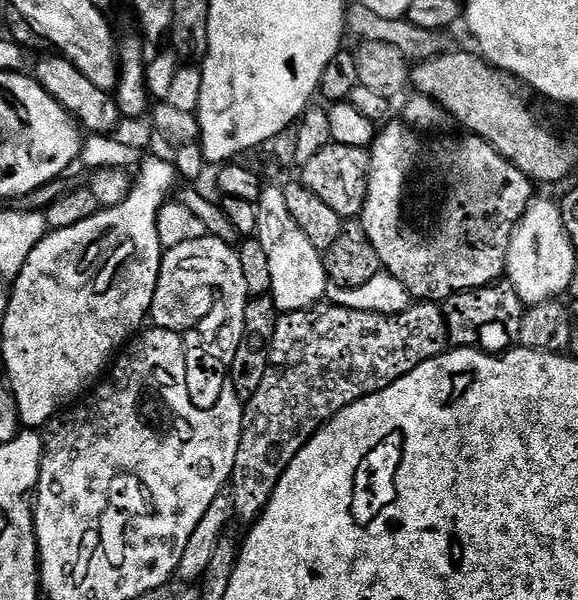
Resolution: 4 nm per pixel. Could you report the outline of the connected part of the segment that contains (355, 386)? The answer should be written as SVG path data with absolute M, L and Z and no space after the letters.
M324 300L308 310L281 313L268 353L266 377L262 379L258 392L247 399L244 408L244 431L238 444L238 456L234 456L230 479L235 517L239 521L241 518L245 524L251 524L260 517L294 456L298 456L308 441L338 412L342 412L342 408L374 392L382 392L382 388L394 384L394 380L414 372L418 364L445 353L449 346L444 312L435 302L417 301L401 314L375 314L334 306Z

